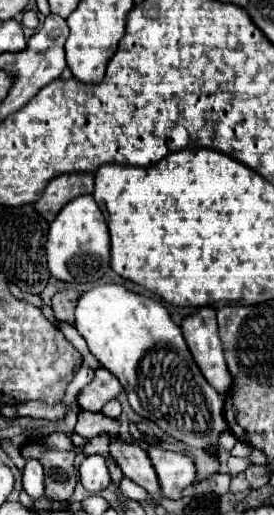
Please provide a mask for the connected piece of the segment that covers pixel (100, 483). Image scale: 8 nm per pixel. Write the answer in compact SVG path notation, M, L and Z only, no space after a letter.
M98 454L86 456L78 468L78 474L80 474L80 482L88 492L100 492L112 484L106 460Z

